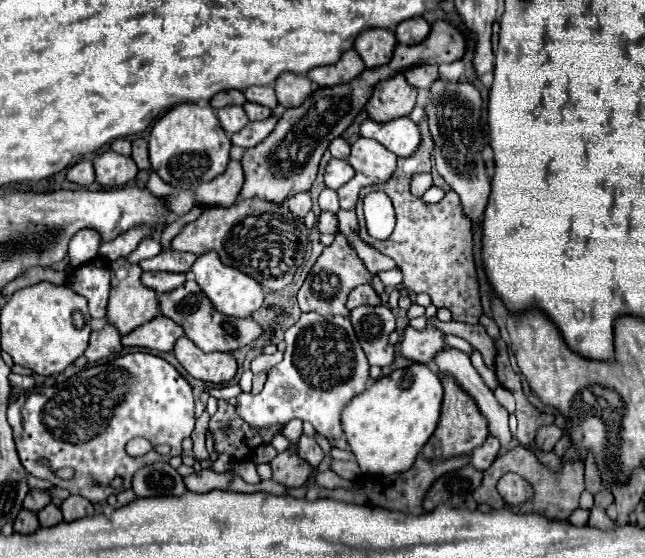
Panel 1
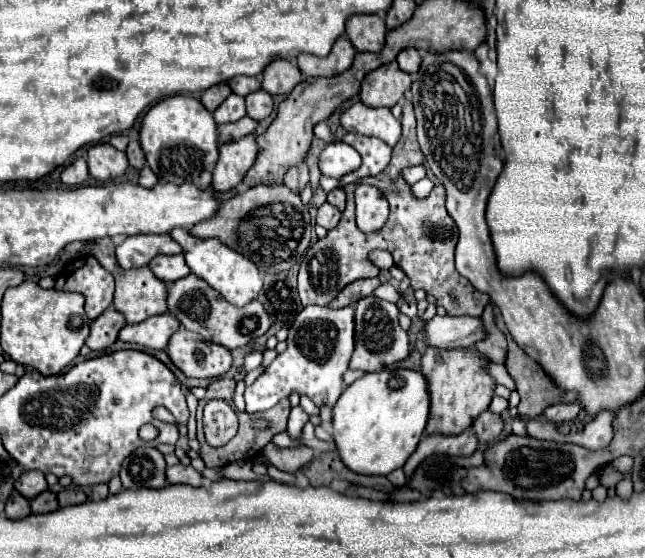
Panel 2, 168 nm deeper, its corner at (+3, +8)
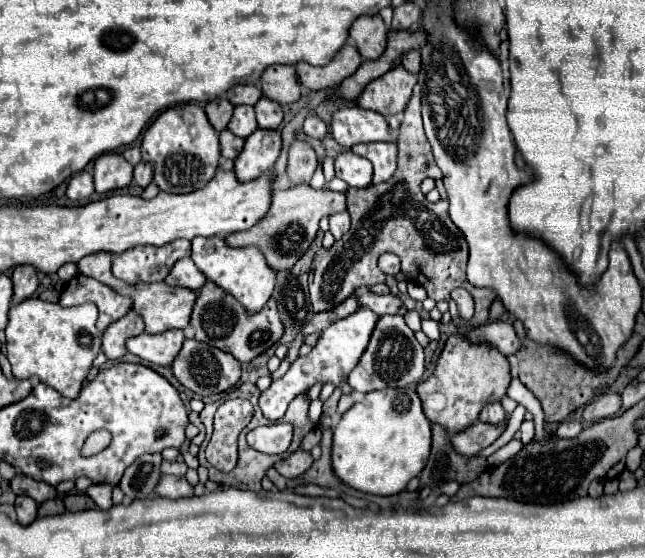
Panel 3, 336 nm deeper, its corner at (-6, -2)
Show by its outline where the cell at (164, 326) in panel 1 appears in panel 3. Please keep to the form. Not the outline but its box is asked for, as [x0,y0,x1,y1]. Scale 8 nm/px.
[127,330,185,366]

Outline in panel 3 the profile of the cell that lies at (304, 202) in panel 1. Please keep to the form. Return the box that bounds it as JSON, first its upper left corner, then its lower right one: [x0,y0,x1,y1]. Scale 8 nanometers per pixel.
[287,140,317,184]

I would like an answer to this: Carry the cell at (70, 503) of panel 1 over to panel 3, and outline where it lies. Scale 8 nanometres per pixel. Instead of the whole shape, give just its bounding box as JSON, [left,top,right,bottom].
[65,494,95,512]

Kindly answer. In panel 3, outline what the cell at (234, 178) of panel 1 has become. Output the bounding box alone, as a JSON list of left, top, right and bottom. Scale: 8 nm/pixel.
[235,128,281,182]

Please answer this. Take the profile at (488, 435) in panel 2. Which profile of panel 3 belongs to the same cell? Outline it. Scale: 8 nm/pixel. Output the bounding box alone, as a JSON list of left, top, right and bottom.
[479,402,505,424]

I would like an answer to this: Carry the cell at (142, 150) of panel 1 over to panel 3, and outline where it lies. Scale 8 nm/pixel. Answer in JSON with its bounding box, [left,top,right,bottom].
[133,162,153,188]

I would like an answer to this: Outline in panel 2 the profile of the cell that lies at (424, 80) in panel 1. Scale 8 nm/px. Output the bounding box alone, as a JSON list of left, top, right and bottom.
[398,48,422,74]

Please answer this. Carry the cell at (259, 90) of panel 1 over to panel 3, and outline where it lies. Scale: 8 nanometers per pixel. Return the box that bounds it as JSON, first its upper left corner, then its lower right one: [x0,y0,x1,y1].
[227,86,261,106]

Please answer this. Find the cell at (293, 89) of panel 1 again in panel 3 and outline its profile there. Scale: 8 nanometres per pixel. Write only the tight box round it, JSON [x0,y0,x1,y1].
[261,66,301,104]

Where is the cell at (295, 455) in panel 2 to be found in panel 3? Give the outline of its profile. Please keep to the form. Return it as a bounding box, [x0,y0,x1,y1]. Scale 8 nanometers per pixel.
[275,450,313,478]

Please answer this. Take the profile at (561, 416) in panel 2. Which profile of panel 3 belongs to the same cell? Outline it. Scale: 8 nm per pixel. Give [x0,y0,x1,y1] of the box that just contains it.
[583,392,621,422]

